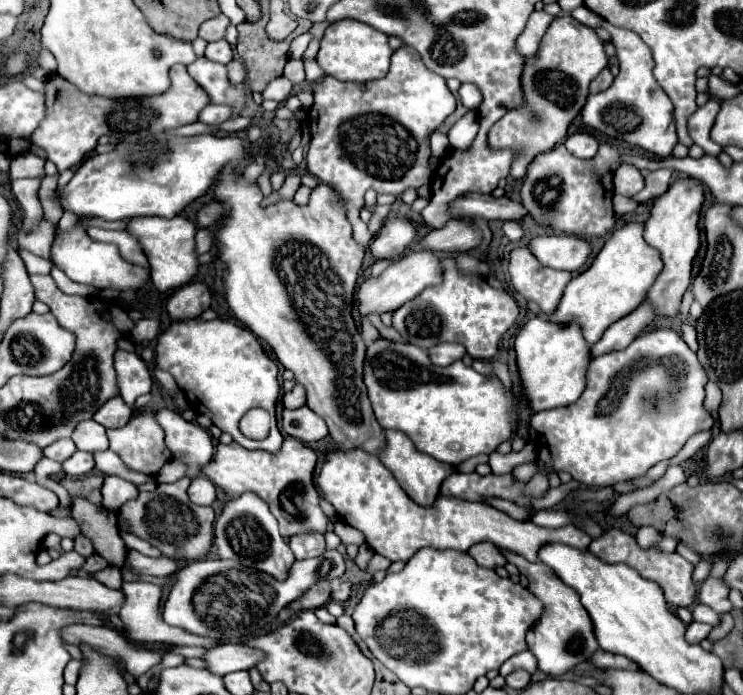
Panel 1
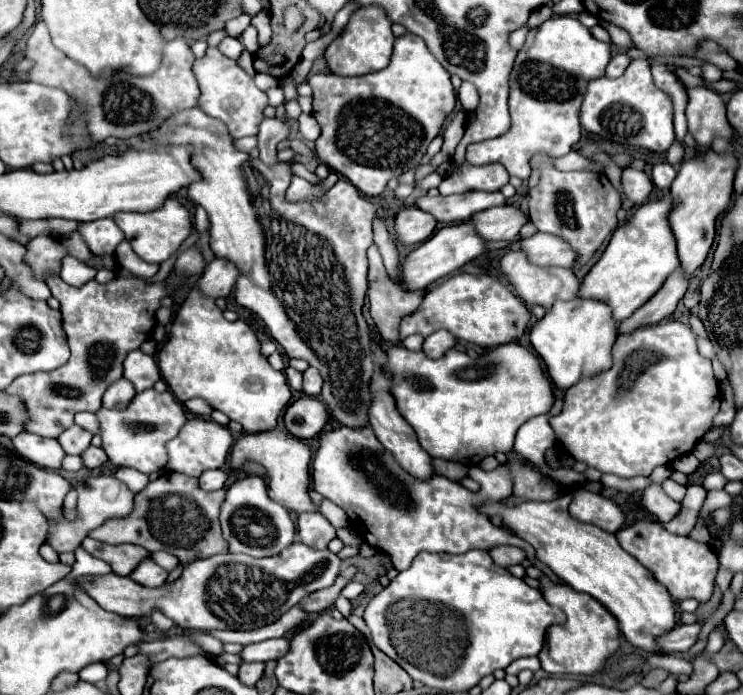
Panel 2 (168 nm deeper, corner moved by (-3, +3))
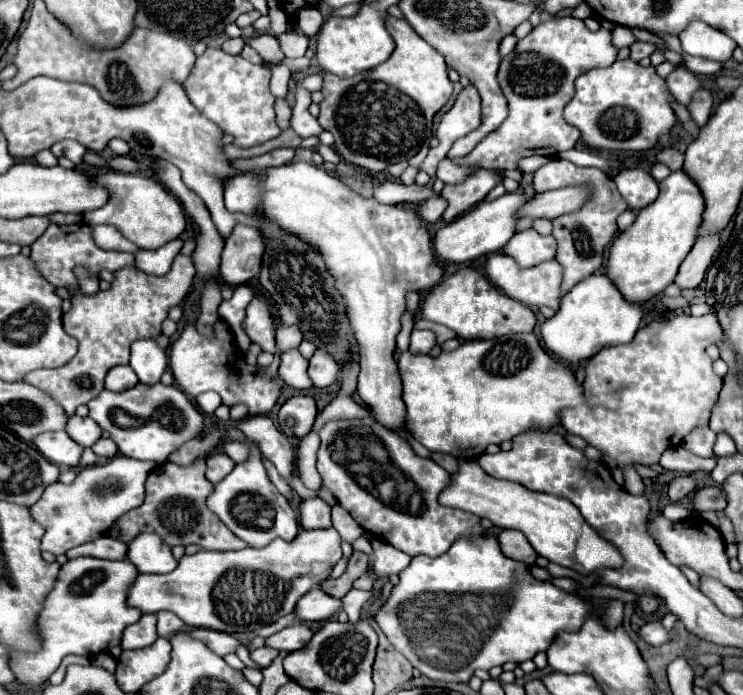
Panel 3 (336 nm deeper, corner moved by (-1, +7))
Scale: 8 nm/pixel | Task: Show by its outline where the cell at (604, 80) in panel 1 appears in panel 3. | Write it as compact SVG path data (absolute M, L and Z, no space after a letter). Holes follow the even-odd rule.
M633 43L631 45L631 59L641 61L643 57L649 57L657 49L655 43Z

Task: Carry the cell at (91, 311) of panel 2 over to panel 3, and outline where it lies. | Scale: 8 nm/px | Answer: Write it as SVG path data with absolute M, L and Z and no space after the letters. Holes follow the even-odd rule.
M177 255L171 271L165 277L147 275L139 269L121 269L115 273L111 289L95 295L83 295L71 291L73 307L63 315L65 331L79 341L77 355L59 369L31 371L25 381L37 389L47 391L71 417L77 405L89 403L103 391L105 375L115 365L129 363L129 345L137 339L155 339L161 335L161 323L167 319L169 309L177 307L189 293L195 277L195 265L191 257Z

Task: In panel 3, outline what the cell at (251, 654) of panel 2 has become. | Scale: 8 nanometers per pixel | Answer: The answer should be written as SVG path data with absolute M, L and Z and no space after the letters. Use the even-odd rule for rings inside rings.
M293 623L291 627L281 629L279 633L271 635L267 639L267 645L279 651L297 651L299 647L305 647L311 641L313 629L309 629L303 623Z

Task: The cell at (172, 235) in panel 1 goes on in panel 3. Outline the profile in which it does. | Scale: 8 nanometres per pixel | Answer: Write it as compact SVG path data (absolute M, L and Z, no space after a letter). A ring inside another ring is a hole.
M107 171L101 175L95 175L93 179L99 187L105 187L109 191L109 201L95 209L83 213L83 221L89 225L113 225L125 239L133 241L141 249L159 249L161 245L177 239L185 229L185 215L179 205L179 201L159 183L151 177L143 175L131 175L121 171Z

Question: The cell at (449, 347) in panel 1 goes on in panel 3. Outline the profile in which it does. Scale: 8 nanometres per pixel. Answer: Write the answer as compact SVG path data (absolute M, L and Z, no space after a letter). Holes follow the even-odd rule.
M419 331L411 333L411 353L429 353L435 347L435 333L433 331Z

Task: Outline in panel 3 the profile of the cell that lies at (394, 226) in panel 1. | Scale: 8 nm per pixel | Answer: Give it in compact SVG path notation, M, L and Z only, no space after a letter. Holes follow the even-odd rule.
M439 195L439 197L431 197L427 199L421 207L419 207L419 215L427 221L427 223L435 223L441 219L443 211L447 209L447 201Z

